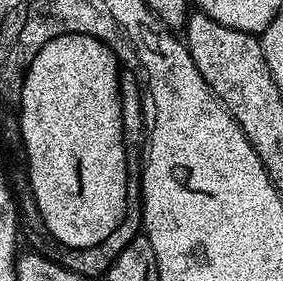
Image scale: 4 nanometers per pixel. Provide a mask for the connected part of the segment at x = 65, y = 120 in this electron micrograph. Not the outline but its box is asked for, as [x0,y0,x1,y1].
[17,35,126,249]

